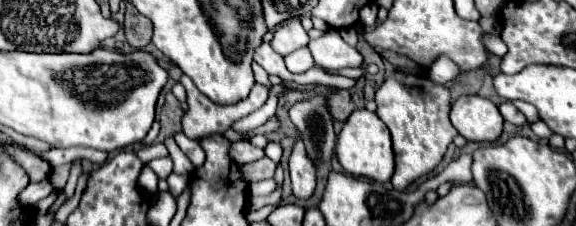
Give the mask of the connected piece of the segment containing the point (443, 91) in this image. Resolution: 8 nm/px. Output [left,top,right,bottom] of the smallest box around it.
[375,70,457,190]

